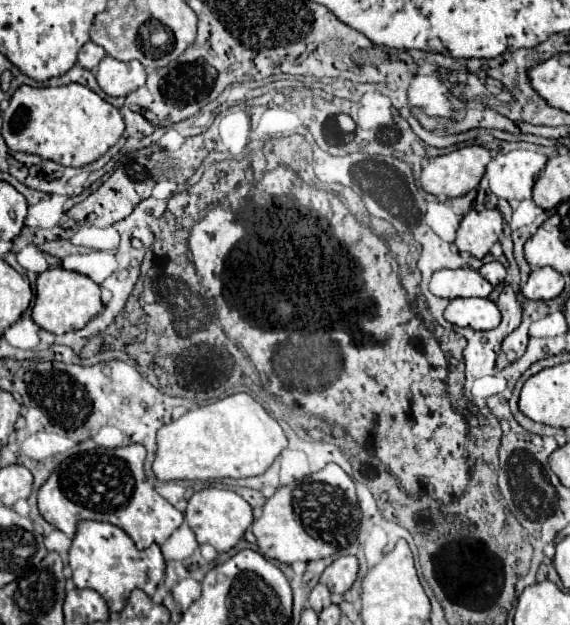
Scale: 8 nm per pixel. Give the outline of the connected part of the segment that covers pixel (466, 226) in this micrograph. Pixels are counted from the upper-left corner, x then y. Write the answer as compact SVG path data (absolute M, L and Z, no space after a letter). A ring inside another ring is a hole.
M483 209L483 211L469 211L459 229L455 245L459 251L473 253L477 259L483 259L489 249L499 241L503 233L503 217L499 209Z

